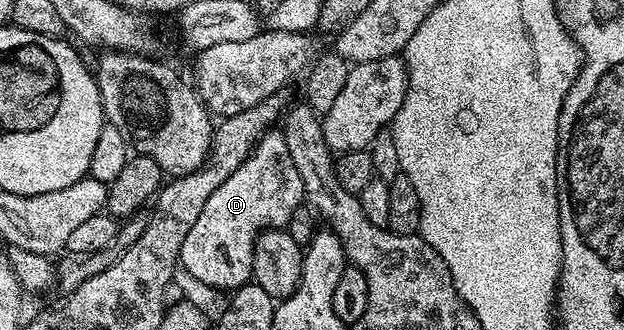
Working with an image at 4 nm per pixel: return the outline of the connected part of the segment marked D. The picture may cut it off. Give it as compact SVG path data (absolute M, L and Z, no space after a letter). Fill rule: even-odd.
M272 130L259 139L259 145L251 152L251 157L213 194L209 194L209 202L201 214L197 214L197 222L189 230L185 242L179 251L179 264L197 280L208 284L211 288L227 288L234 290L252 279L254 270L254 254L256 240L266 229L282 229L293 217L293 212L304 203L303 183L301 174L297 174L297 166L293 164L293 157L289 154L287 137L282 131Z

